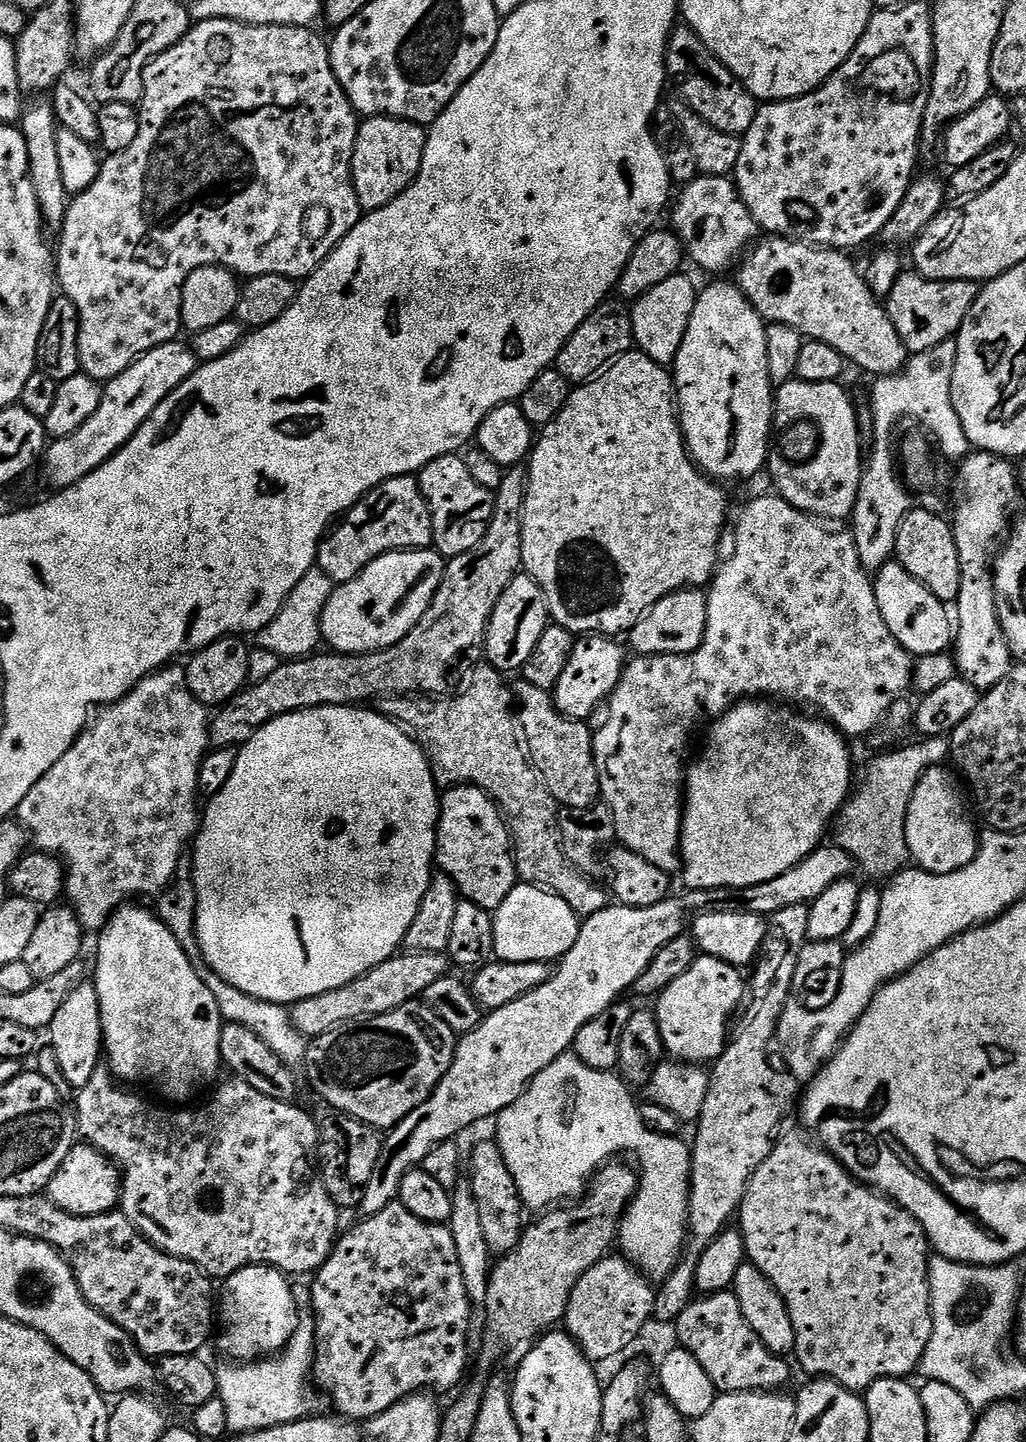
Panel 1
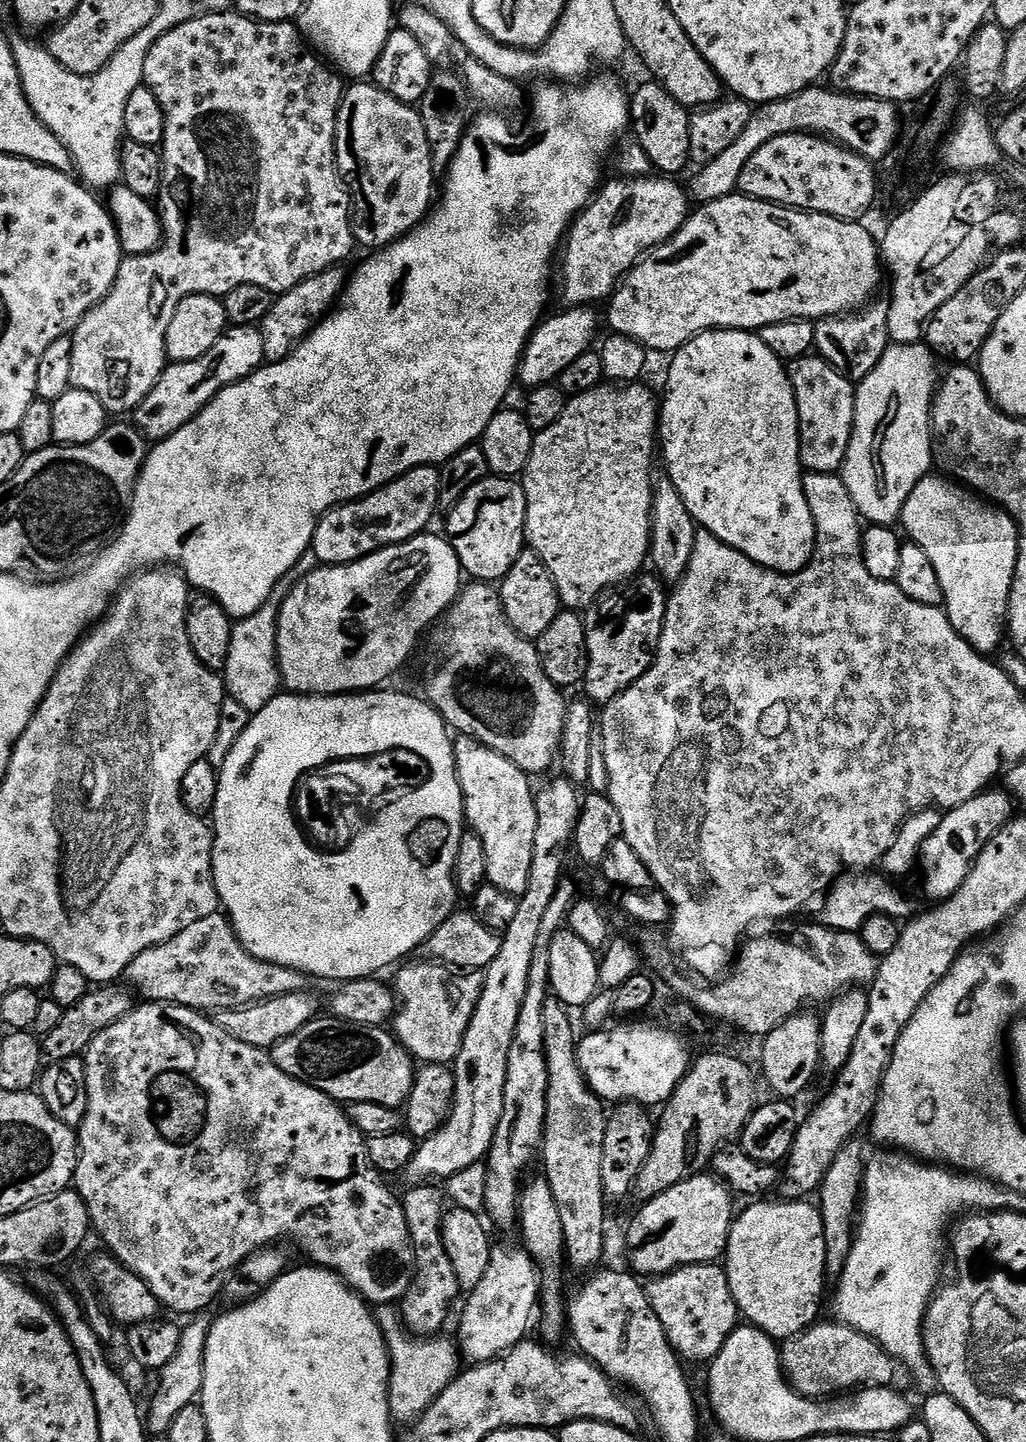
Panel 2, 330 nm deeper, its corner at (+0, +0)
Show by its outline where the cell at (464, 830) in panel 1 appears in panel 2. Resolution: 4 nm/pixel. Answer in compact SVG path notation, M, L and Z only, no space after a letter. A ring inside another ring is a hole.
M457 735L452 749L456 773L464 795L464 818L467 827L482 838L486 849L487 883L506 890L517 898L524 895L530 882L530 862L534 858L534 830L538 826L536 797L529 773L502 758L490 746L469 736Z

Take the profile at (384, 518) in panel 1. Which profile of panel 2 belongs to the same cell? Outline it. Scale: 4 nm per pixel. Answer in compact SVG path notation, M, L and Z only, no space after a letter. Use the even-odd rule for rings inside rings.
M421 466L410 470L397 480L391 480L389 484L383 484L378 490L374 490L368 496L360 500L350 500L346 504L338 504L331 508L325 516L320 517L318 526L314 530L312 547L310 551L319 558L321 565L352 564L356 560L366 558L375 552L381 552L389 548L391 544L404 544L421 535L424 528L432 520L432 515L440 508L440 472L432 466Z

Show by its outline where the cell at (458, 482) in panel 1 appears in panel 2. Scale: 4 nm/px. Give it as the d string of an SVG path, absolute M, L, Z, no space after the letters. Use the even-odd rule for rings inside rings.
M495 474L479 480L447 513L450 541L461 569L476 582L499 582L526 550L526 494L523 483Z

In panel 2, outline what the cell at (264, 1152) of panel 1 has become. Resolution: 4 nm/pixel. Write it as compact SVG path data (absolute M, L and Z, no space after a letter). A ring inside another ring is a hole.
M144 1002L144 1003L141 1003L141 1005L142 1005L142 1006L141 1006L141 1008L140 1008L140 1005L139 1005L139 1006L136 1006L136 1007L133 1007L133 1009L132 1009L132 1011L131 1011L131 1012L128 1012L128 1013L126 1013L126 1015L124 1015L124 1017L123 1017L123 1018L122 1018L122 1019L121 1019L121 1020L119 1020L119 1021L118 1021L118 1022L114 1022L114 1026L110 1026L110 1027L109 1027L109 1028L107 1028L107 1029L106 1029L106 1030L102 1030L102 1034L98 1034L98 1035L97 1035L97 1036L96 1036L96 1037L94 1037L94 1038L93 1038L93 1041L92 1041L92 1042L90 1042L90 1044L89 1044L89 1046L88 1046L88 1049L87 1049L87 1051L86 1051L86 1052L84 1052L84 1054L83 1054L83 1056L82 1056L82 1059L83 1059L83 1061L84 1061L84 1065L85 1065L85 1066L86 1066L86 1090L87 1090L87 1091L88 1091L88 1105L87 1105L87 1106L86 1106L86 1118L85 1118L85 1119L84 1119L84 1120L83 1120L83 1121L82 1121L82 1122L81 1122L81 1123L80 1123L80 1127L79 1127L79 1129L78 1129L78 1159L77 1159L77 1162L76 1162L76 1174L75 1174L75 1177L74 1177L74 1190L75 1190L75 1192L76 1192L76 1193L77 1193L77 1194L78 1194L78 1195L79 1195L79 1196L80 1196L80 1197L81 1197L81 1198L82 1198L82 1202L86 1202L86 1210L87 1210L87 1211L88 1211L88 1216L89 1216L89 1217L90 1217L90 1219L91 1219L91 1220L92 1220L92 1228L93 1228L93 1229L94 1229L94 1232L95 1232L95 1235L96 1235L96 1232L97 1232L97 1234L98 1234L98 1235L100 1235L100 1236L101 1236L101 1238L102 1238L102 1239L104 1239L104 1244L105 1244L105 1246L106 1246L106 1247L108 1247L108 1248L105 1248L105 1249L107 1249L107 1251L108 1251L108 1252L109 1252L109 1253L111 1253L111 1255L113 1255L113 1256L115 1256L115 1257L116 1257L116 1259L118 1259L118 1260L121 1260L121 1262L123 1262L123 1263L124 1263L124 1264L125 1264L125 1265L126 1265L126 1267L128 1267L128 1269L130 1269L130 1271L132 1271L132 1272L133 1272L133 1273L134 1273L134 1274L138 1274L138 1278L142 1278L142 1282L146 1282L146 1286L150 1286L150 1290L151 1290L151 1291L152 1291L152 1293L153 1293L153 1294L154 1294L154 1298L158 1298L158 1302L159 1302L159 1303L160 1303L160 1305L161 1305L161 1306L163 1306L163 1307L164 1307L164 1308L165 1308L165 1309L167 1309L167 1311L168 1311L168 1308L169 1308L169 1310L170 1310L170 1311L172 1311L172 1312L181 1312L181 1314L182 1314L182 1315L184 1315L184 1316L186 1316L186 1317L185 1317L185 1318L192 1318L192 1317L194 1317L194 1316L196 1316L196 1315L197 1315L197 1314L200 1314L200 1313L203 1313L203 1312L204 1312L204 1311L205 1311L205 1310L208 1310L208 1309L206 1309L206 1308L208 1308L208 1307L210 1307L210 1306L211 1306L211 1304L212 1304L212 1303L214 1303L214 1302L215 1302L215 1300L218 1300L218 1297L219 1297L219 1296L220 1296L220 1295L221 1295L221 1293L223 1293L223 1290L224 1290L224 1282L225 1282L225 1279L226 1279L226 1278L227 1278L227 1277L229 1277L229 1276L231 1276L231 1275L232 1275L232 1273L233 1273L233 1271L234 1271L234 1270L235 1270L235 1269L237 1269L237 1268L239 1268L239 1267L240 1267L240 1263L242 1263L242 1261L244 1261L244 1260L249 1260L249 1258L251 1258L251 1256L253 1256L253 1254L255 1254L255 1252L258 1252L258 1251L260 1251L260 1249L261 1249L261 1248L266 1248L266 1247L269 1247L269 1246L272 1246L272 1245L275 1245L275 1244L276 1244L276 1243L277 1243L277 1242L284 1242L284 1241L280 1241L280 1240L284 1240L284 1239L288 1239L288 1240L293 1240L293 1242L294 1242L294 1243L296 1243L296 1244L297 1244L297 1246L298 1246L298 1247L300 1247L300 1248L301 1248L301 1250L302 1250L302 1251L304 1251L304 1252L305 1252L305 1254L306 1254L306 1255L308 1255L308 1256L309 1256L309 1258L310 1258L310 1259L312 1259L312 1260L309 1260L309 1261L311 1261L311 1263L312 1263L312 1264L313 1264L313 1265L315 1265L315 1267L317 1267L317 1268L328 1268L328 1269L330 1269L330 1271L331 1271L331 1272L334 1272L334 1273L336 1273L336 1275L337 1275L337 1276L339 1276L339 1277L340 1277L340 1279L341 1279L341 1280L343 1280L343 1281L344 1281L344 1283L345 1283L345 1284L347 1284L347 1285L348 1285L348 1287L349 1287L349 1288L353 1288L353 1290L354 1290L354 1291L355 1291L355 1292L356 1292L356 1293L358 1293L358 1294L359 1294L359 1295L360 1295L360 1296L361 1296L361 1298L363 1298L363 1300L366 1300L366 1301L368 1301L368 1303L369 1303L369 1305L372 1305L372 1306L379 1306L379 1305L381 1305L381 1304L396 1304L396 1303L397 1303L397 1302L399 1302L399 1301L401 1301L401 1300L403 1300L403 1298L404 1298L404 1296L405 1296L405 1294L406 1294L406 1293L407 1293L407 1292L408 1292L408 1291L409 1291L409 1290L410 1290L410 1286L411 1286L411 1285L412 1285L412 1283L413 1283L413 1282L414 1282L414 1278L415 1278L415 1277L416 1277L416 1266L417 1266L417 1263L416 1263L416 1248L415 1248L415 1247L414 1247L414 1246L413 1246L413 1244L412 1244L412 1235L411 1235L411 1234L410 1234L410 1230L409 1230L409 1229L408 1229L408 1223L407 1223L407 1222L406 1222L406 1214L405 1214L405 1213L404 1213L404 1206L403 1206L403 1203L402 1203L402 1200L401 1200L401 1197L400 1197L400 1196L399 1196L399 1195L397 1195L397 1196L395 1196L395 1194L394 1194L394 1193L392 1193L392 1192L391 1192L391 1190L390 1190L390 1189L388 1189L388 1188L387 1188L387 1186L386 1186L386 1185L384 1185L384 1180L385 1180L385 1177L384 1177L384 1176L383 1176L383 1175L381 1175L381 1173L379 1173L379 1172L377 1172L377 1171L376 1171L376 1168L375 1168L375 1166L373 1166L373 1165L372 1165L372 1163L371 1163L371 1162L370 1162L370 1158L369 1158L369 1157L368 1157L368 1145L367 1145L367 1143L366 1143L366 1137L365 1137L365 1136L364 1136L364 1135L363 1135L363 1134L362 1134L362 1133L361 1133L361 1132L360 1132L360 1131L358 1131L358 1130L357 1130L357 1128L355 1128L355 1126L353 1126L353 1124L352 1124L352 1122L351 1122L351 1120L349 1120L349 1118L348 1118L348 1113L347 1113L347 1111L345 1111L345 1109L344 1109L344 1108L343 1108L343 1107L341 1107L341 1105L340 1105L340 1104L339 1104L339 1103L337 1103L337 1101L335 1101L335 1100L333 1100L333 1099L332 1099L332 1097L330 1097L330 1096L328 1096L328 1095L326 1095L326 1093L324 1093L324 1092L323 1092L323 1091L322 1091L322 1090L318 1090L318 1089L317 1089L317 1088L315 1088L315 1087L314 1087L314 1086L310 1086L310 1085L309 1085L309 1084L307 1084L307 1083L306 1083L306 1082L302 1082L302 1081L301 1081L301 1080L295 1080L295 1079L294 1079L294 1078L290 1078L290 1074L286 1074L286 1073L285 1073L285 1072L283 1072L283 1071L282 1071L282 1070L278 1070L278 1066L277 1066L277 1065L276 1065L276 1064L275 1064L275 1063L274 1063L274 1062L273 1062L273 1060L272 1060L272 1058L271 1058L271 1055L269 1055L269 1053L268 1053L268 1052L267 1052L267 1051L265 1051L265 1049L262 1049L262 1048L255 1048L255 1047L254 1047L254 1046L246 1046L246 1042L238 1042L238 1038L234 1038L234 1037L233 1037L233 1036L231 1036L231 1035L230 1035L230 1034L226 1034L226 1030L222 1030L222 1029L221 1029L221 1028L219 1028L219 1026L217 1026L217 1025L216 1025L216 1021L215 1021L215 1019L212 1019L212 1018L209 1018L209 1017L208 1017L208 1016L207 1016L207 1015L205 1015L205 1013L202 1013L202 1012L196 1012L196 1011L195 1011L195 1010L194 1010L194 1009L192 1009L192 1008L177 1008L177 1007L176 1007L176 1005L175 1005L175 1004L157 1004L157 1003L155 1003L155 1002Z

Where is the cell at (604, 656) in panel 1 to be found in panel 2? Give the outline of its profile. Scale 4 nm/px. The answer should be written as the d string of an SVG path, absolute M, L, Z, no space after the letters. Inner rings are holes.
M655 574L644 575L637 575L619 586L607 588L597 598L596 603L587 609L584 616L586 646L588 647L588 669L584 675L582 691L585 692L583 692L583 695L593 705L609 704L613 698L624 693L631 684L638 682L638 678L642 678L642 674L646 674L646 670L652 665L652 660L656 656L664 629L664 615L668 609L668 596L666 595L665 585L659 576Z

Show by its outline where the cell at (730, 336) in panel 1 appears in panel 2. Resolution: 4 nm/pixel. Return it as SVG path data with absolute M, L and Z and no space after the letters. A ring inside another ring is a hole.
M721 328L715 332L700 333L699 336L695 336L693 340L686 342L683 346L676 349L671 360L672 365L668 368L668 389L665 390L664 396L662 392L662 403L658 408L658 440L662 445L662 456L664 452L664 464L668 467L668 472L666 472L667 479L672 481L672 485L676 487L678 494L682 494L682 502L686 502L686 510L690 510L690 514L703 531L714 534L722 542L726 542L726 546L730 546L734 550L746 554L746 558L758 562L763 568L781 572L784 576L792 576L795 572L800 572L811 562L812 555L816 549L816 523L814 522L814 514L810 510L808 496L804 492L805 473L802 471L802 465L800 463L800 423L798 422L798 406L794 398L794 390L790 386L790 378L788 377L788 369L785 361L780 360L778 354L774 354L774 350L770 350L770 346L766 346L766 342L762 342L762 338L756 332L738 332L734 328Z

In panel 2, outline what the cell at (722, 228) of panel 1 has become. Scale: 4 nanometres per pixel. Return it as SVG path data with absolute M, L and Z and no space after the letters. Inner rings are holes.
M664 174L619 179L612 180L609 184L607 181L568 229L562 245L562 255L558 260L558 288L560 284L560 296L565 300L565 305L596 306L599 305L599 300L607 301L635 264L639 264L653 248L665 244L688 221L690 196L685 185L683 188L676 181L679 179L669 178Z

